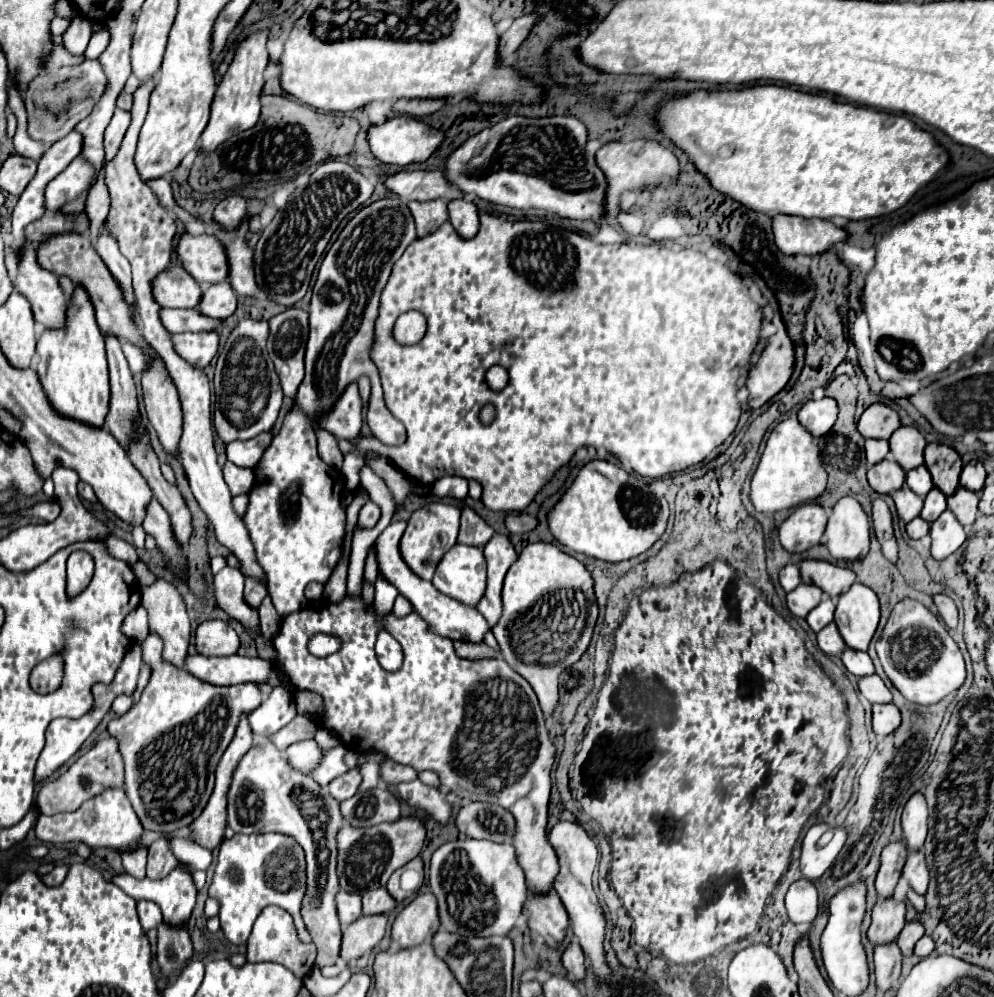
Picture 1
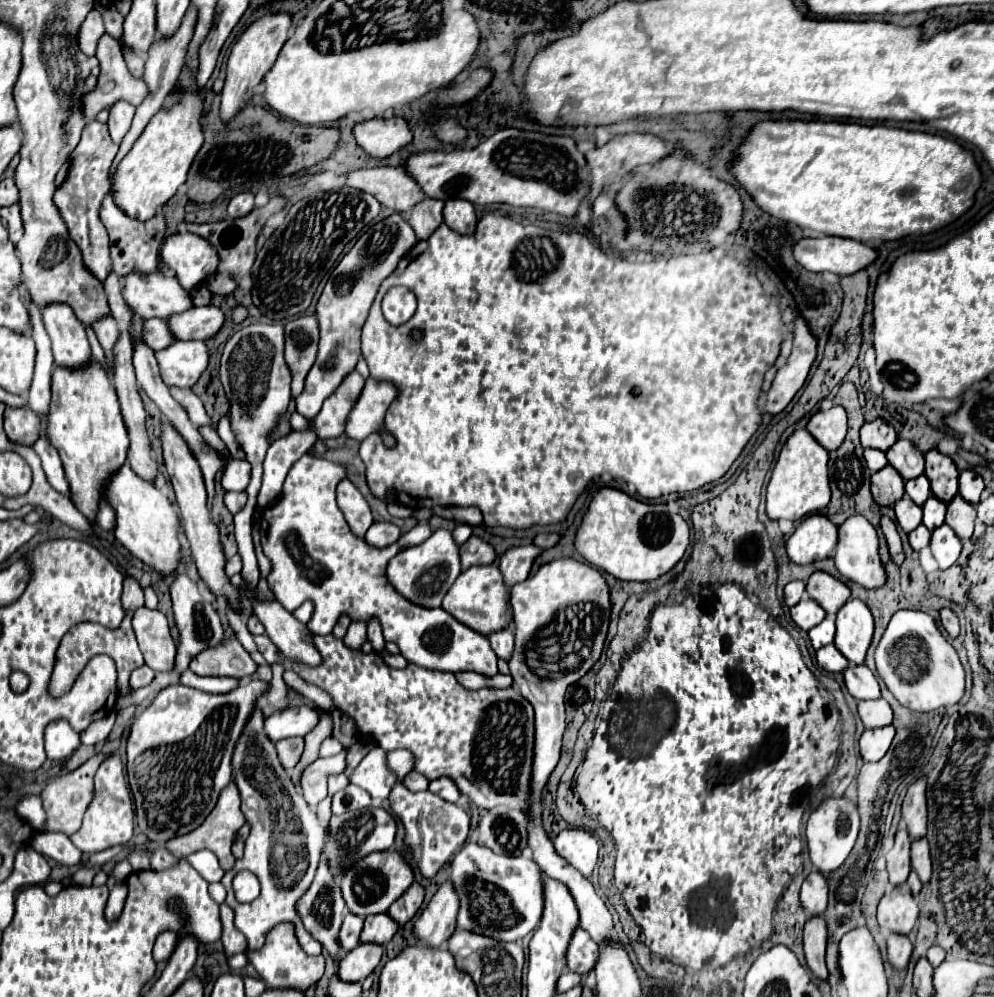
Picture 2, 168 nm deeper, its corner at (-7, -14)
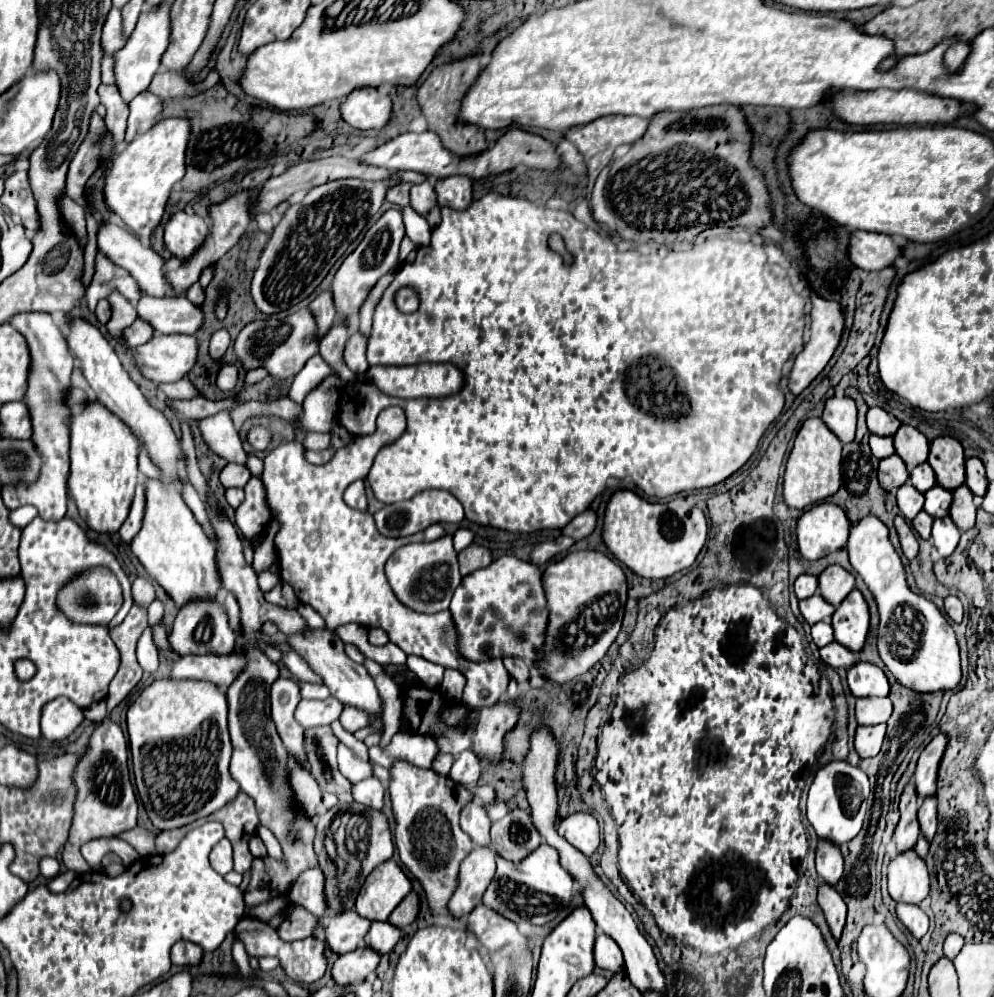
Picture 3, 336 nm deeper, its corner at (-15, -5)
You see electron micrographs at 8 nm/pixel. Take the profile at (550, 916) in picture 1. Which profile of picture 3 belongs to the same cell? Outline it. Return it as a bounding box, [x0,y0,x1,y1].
[595,935,623,973]

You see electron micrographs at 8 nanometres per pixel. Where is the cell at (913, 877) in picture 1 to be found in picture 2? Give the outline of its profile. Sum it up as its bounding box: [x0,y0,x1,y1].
[911,838,931,884]

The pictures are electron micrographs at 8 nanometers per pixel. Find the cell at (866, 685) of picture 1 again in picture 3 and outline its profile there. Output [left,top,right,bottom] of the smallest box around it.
[855,697,893,725]

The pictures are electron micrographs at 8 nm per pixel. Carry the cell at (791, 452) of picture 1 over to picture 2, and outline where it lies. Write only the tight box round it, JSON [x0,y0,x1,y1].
[767,430,831,520]

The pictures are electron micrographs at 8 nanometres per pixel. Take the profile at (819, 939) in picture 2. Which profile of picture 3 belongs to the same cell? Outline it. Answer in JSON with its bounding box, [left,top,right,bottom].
[819,883,847,939]

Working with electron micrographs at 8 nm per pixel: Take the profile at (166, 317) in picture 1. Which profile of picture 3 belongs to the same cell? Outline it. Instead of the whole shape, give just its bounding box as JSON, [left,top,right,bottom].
[123,319,153,349]

